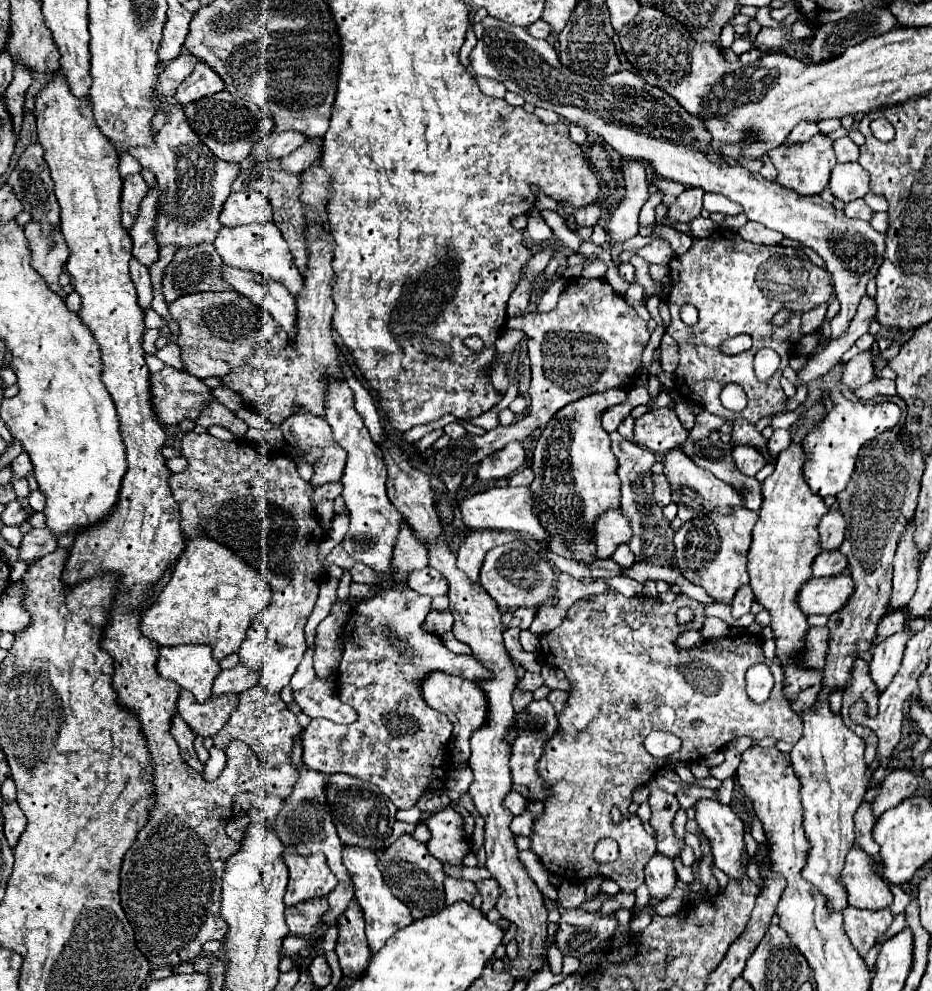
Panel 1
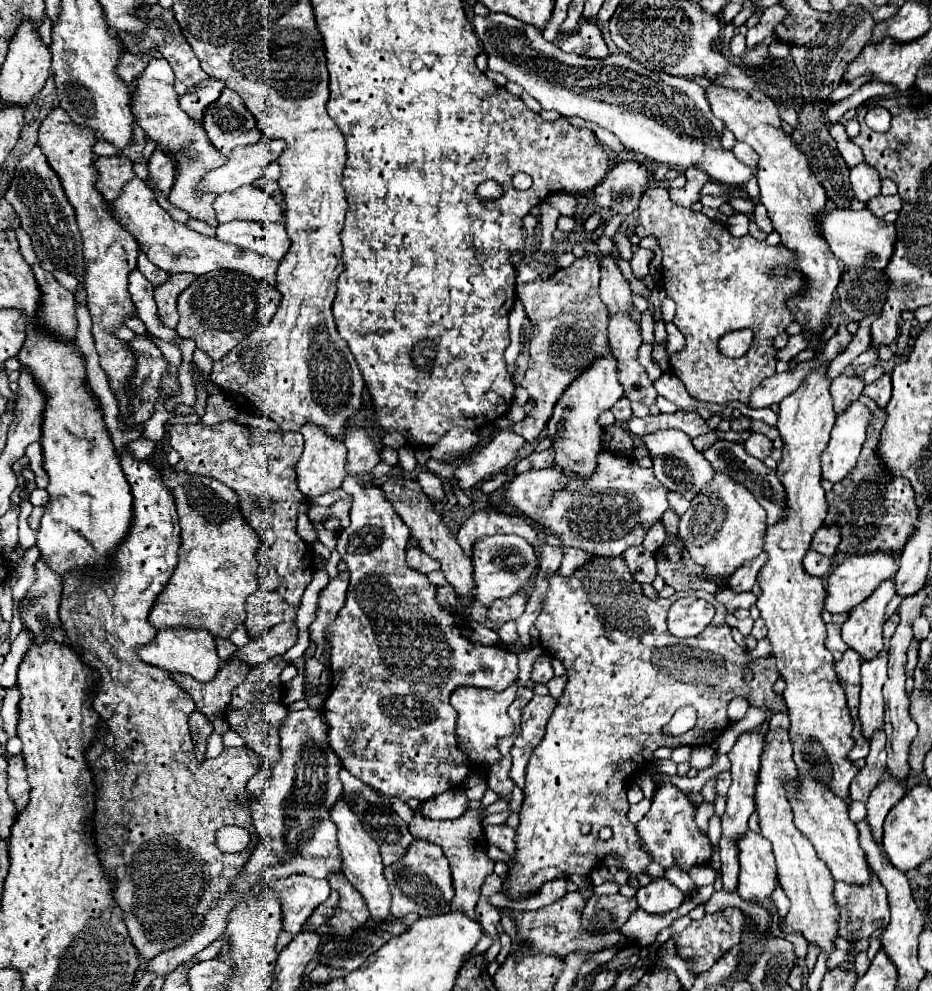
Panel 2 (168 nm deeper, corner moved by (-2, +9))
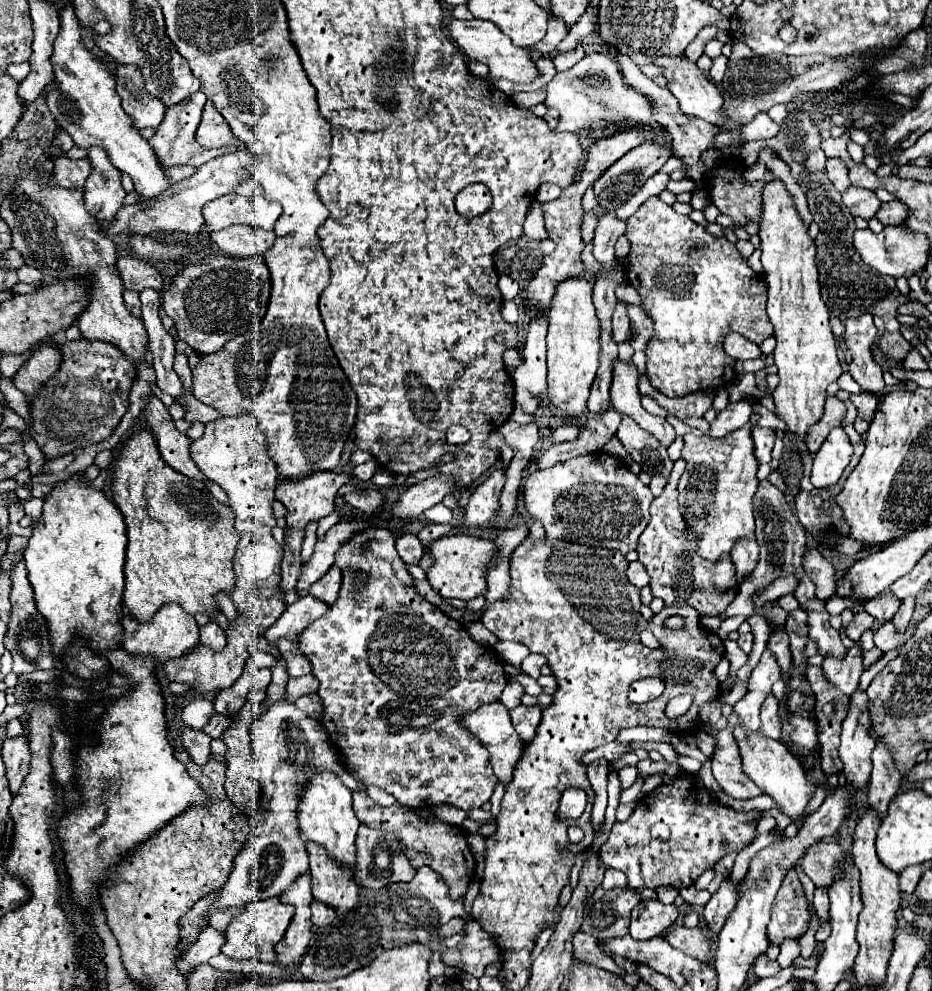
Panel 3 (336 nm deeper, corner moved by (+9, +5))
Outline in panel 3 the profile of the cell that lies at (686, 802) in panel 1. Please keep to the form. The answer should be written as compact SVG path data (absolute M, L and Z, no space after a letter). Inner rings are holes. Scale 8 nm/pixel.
M733 710L728 718L728 725L722 730L714 728L708 722L702 722L700 730L710 734L716 741L716 750L712 756L712 774L720 788L730 794L732 798L738 800L750 800L762 794L762 790L758 790L758 786L754 786L754 782L750 782L750 778L742 772L740 766L740 754L738 754L738 746L736 741L732 740L732 732L734 726L738 723L737 713Z

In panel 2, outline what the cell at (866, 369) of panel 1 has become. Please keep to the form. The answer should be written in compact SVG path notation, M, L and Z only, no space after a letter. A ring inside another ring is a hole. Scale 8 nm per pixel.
M853 374L853 376L837 376L833 382L831 382L831 396L833 396L833 404L835 404L835 412L841 412L847 408L847 404L851 400L857 400L861 396L861 390L863 390L865 382L859 374Z

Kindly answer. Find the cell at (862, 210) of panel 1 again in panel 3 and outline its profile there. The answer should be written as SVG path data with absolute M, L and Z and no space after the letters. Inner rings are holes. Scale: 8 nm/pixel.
M900 200L896 202L886 202L882 204L882 208L878 210L876 218L884 224L884 226L902 226L908 218L908 206Z

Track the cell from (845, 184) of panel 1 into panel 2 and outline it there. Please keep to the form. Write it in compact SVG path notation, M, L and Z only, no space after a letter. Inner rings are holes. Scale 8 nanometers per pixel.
M859 162L857 166L849 168L849 180L851 180L851 188L853 188L855 198L861 202L867 202L879 194L881 178L873 170L873 166L869 166L867 162Z

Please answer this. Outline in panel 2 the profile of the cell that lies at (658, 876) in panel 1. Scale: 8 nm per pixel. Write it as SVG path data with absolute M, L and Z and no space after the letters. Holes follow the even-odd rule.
M651 876L651 882L637 890L639 906L649 914L665 914L669 910L679 908L685 900L683 892L673 886L665 876Z

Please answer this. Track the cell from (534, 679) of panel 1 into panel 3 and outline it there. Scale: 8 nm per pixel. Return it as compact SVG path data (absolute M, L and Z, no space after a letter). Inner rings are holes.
M530 654L524 662L522 662L522 670L532 676L532 678L538 678L540 676L540 668L546 664L546 658L540 656L540 654Z

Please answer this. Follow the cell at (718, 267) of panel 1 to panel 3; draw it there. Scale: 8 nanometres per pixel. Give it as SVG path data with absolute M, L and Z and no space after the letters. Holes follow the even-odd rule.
M652 196L648 198L638 210L634 216L628 218L628 228L626 228L626 238L630 240L630 254L628 254L628 260L630 264L626 266L626 280L630 286L636 288L640 300L642 300L642 310L648 314L648 318L654 322L654 334L650 338L650 342L646 344L646 374L648 374L648 380L650 384L670 396L670 398L682 398L686 394L692 394L692 392L698 392L698 390L718 390L722 386L726 386L728 382L732 382L736 378L736 372L734 372L734 366L736 366L736 360L730 358L724 350L722 350L722 340L726 334L730 332L738 332L742 334L744 338L748 338L750 342L754 344L762 344L768 336L772 336L772 326L770 326L770 320L768 320L768 314L766 314L766 282L762 280L760 274L756 274L748 262L740 256L740 252L736 250L734 244L730 244L726 238L722 236L712 236L704 230L704 226L692 222L688 216L682 216L682 214L676 214L672 210L672 206L664 204L658 196Z

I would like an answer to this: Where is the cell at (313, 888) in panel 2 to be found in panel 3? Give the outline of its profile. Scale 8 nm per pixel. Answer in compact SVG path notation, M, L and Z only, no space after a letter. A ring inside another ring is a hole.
M278 898L258 900L244 906L244 912L238 914L226 928L226 944L222 954L234 960L252 960L252 962L276 962L274 946L284 938L286 928L294 916L294 906L282 904Z

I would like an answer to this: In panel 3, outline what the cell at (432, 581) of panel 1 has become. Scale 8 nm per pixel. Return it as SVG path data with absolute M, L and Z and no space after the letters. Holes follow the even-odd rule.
M402 534L396 540L396 550L398 550L402 562L406 562L406 564L418 564L420 558L422 558L424 546L418 540L418 536L414 536L414 534Z

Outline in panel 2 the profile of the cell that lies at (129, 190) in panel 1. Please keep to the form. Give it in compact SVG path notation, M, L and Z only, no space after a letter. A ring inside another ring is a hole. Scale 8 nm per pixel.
M101 156L97 158L95 166L99 170L97 188L109 204L119 198L125 182L131 182L135 178L133 162L127 156Z

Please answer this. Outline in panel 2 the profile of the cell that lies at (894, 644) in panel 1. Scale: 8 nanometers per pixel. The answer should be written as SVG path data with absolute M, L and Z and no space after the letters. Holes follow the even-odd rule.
M877 654L861 666L861 706L859 720L863 724L863 736L871 738L875 730L883 726L883 694L881 688L887 678L887 656Z

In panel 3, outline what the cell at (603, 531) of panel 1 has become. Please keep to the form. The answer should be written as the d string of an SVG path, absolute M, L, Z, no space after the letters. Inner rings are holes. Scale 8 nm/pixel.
M606 452L586 454L574 460L566 460L562 464L556 464L546 470L538 470L526 478L524 488L524 502L526 510L532 518L538 518L546 528L548 540L568 540L568 542L580 542L586 546L598 546L598 548L610 548L620 550L622 554L628 554L630 550L636 550L638 538L648 526L650 520L650 504L654 496L646 484L640 482L640 478L626 468L624 462L608 456Z

